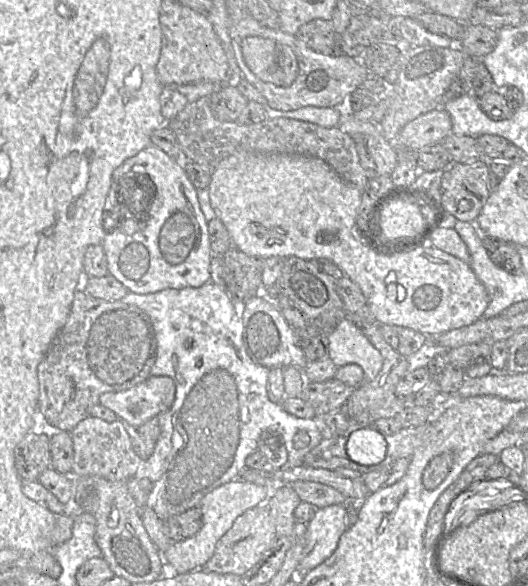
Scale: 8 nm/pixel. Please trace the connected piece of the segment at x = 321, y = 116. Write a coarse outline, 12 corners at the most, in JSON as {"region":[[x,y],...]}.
{"region":[[264,105],[267,118],[285,117],[338,127],[343,109],[306,106],[292,111]]}

